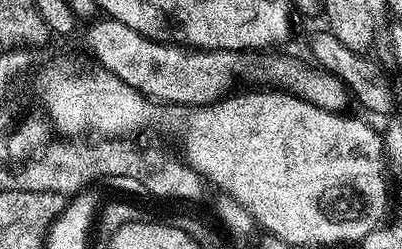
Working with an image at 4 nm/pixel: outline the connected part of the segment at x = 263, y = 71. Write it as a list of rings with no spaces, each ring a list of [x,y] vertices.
[[[110,19],[96,20],[88,29],[91,30],[87,33],[87,45],[95,52],[93,55],[98,64],[104,65],[119,79],[129,83],[139,93],[146,94],[156,102],[167,102],[170,105],[211,105],[228,96],[236,88],[234,85],[238,81],[260,81],[263,84],[260,86],[291,93],[330,113],[341,113],[348,108],[346,105],[347,101],[349,102],[349,90],[341,78],[334,77],[332,73],[326,73],[314,63],[306,65],[295,57],[286,57],[285,54],[279,53],[283,51],[236,51],[233,49],[192,51],[182,45],[154,41],[125,27],[125,23]]]

